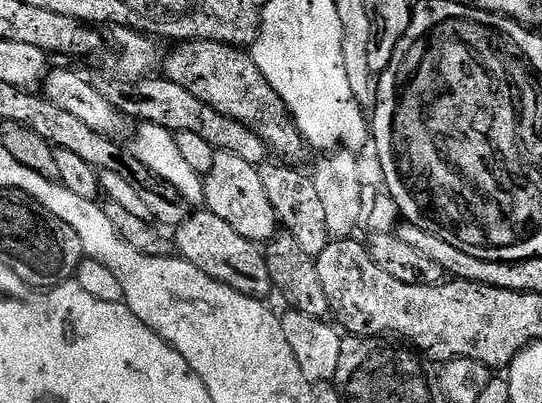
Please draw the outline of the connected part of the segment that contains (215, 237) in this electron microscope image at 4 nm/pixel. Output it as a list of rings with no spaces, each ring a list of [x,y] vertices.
[[[208,211],[190,212],[189,218],[176,226],[175,233],[176,252],[199,267],[199,271],[248,297],[268,298],[268,293],[273,289],[273,280],[267,271],[265,255],[258,242],[243,239],[239,231],[233,230],[228,223],[223,223],[219,215]]]

